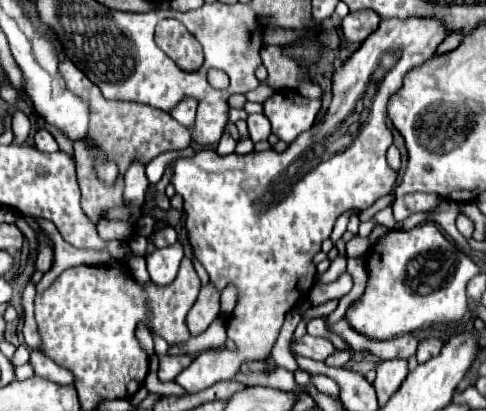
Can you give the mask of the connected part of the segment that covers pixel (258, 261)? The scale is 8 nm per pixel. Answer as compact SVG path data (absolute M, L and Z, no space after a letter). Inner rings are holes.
M407 19L405 23L381 21L377 31L333 73L333 97L321 123L299 135L287 151L277 153L267 149L247 155L219 155L215 149L199 149L191 157L177 157L167 165L171 169L171 185L177 191L171 207L181 211L185 201L187 237L193 245L195 259L205 267L213 285L225 289L225 285L233 283L239 289L239 303L227 321L227 337L233 339L235 351L199 353L175 379L189 393L199 393L219 381L233 379L245 361L265 359L279 337L287 311L299 299L307 297L313 287L317 269L311 259L331 235L337 217L349 209L363 211L391 191L397 175L385 161L385 151L393 143L393 135L387 129L387 103L401 89L405 75L425 63L443 39L445 31L433 19ZM301 149L307 151L305 157Z

